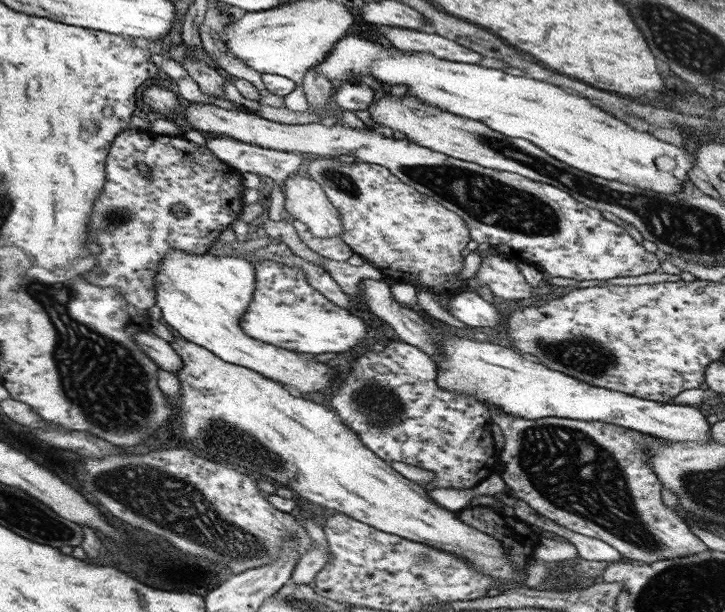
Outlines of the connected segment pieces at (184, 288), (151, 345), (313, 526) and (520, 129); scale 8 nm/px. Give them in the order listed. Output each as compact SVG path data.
M171 249L163 255L153 276L154 306L159 307L164 325L171 326L187 342L205 348L229 364L248 368L275 380L296 396L308 398L312 392L328 388L331 382L339 380L336 368L325 362L315 362L312 356L254 340L239 328L239 318L252 299L254 274L255 268L250 259Z
M137 332L133 334L138 348L153 361L160 369L175 373L181 368L181 359L165 340L157 338L151 332Z
M308 518L302 522L302 525L307 535L311 537L311 550L295 563L289 581L307 585L314 580L314 576L326 564L325 558L328 556L326 550L329 549L329 546L321 526Z
M363 32L350 33L341 37L331 48L329 56L311 69L321 73L330 82L349 83L352 79L348 76L356 74L372 77L373 80L379 83L386 82L388 85L403 84L407 87L407 95L415 95L425 105L433 105L451 114L479 121L505 136L528 140L555 160L581 172L599 176L603 180L615 180L621 184L631 184L653 192L672 194L681 190L681 184L685 178L688 178L687 172L692 167L690 155L683 147L658 140L649 131L641 132L629 128L627 124L615 120L613 116L599 110L585 98L565 94L561 88L543 84L545 82L543 78L531 74L521 78L521 76L504 74L494 68L483 68L478 64L441 60L427 52L399 52L391 46L384 48L382 44L375 41L375 38Z

